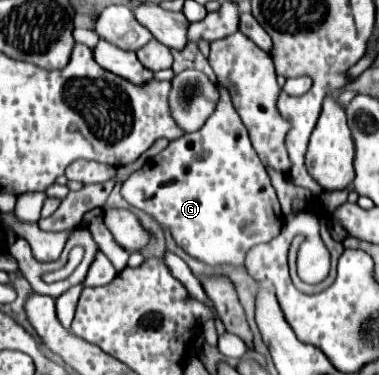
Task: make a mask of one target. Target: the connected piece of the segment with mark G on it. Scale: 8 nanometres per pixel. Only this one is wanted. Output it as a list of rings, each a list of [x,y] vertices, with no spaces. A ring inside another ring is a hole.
[[[218,85],[220,101],[202,129],[194,133],[186,133],[180,139],[170,141],[170,145],[158,153],[154,159],[144,163],[142,169],[134,171],[122,183],[122,197],[136,209],[152,215],[164,229],[170,229],[174,241],[192,257],[208,263],[244,263],[244,257],[250,247],[258,243],[272,241],[282,227],[282,211],[276,197],[276,191],[270,183],[270,175],[262,165],[258,153],[254,151],[248,131],[236,115],[232,105],[232,95],[224,85]]]

